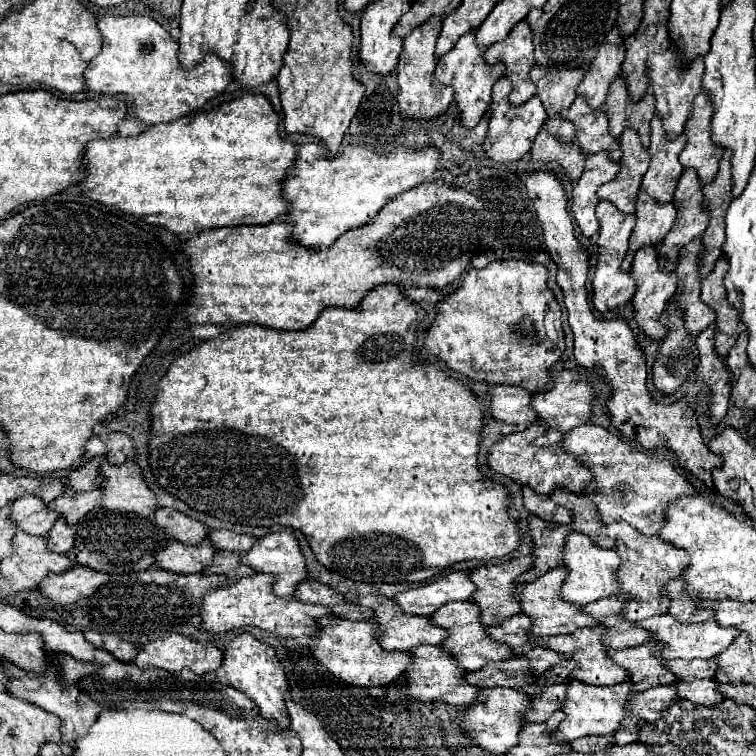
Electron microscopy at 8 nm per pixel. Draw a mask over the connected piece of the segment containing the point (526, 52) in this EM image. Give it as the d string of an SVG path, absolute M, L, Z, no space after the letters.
M528 22L516 24L506 40L492 44L484 52L486 62L504 62L506 74L514 82L514 90L510 94L512 104L524 104L534 92L536 84L530 80L530 70L534 62L534 44L532 30Z

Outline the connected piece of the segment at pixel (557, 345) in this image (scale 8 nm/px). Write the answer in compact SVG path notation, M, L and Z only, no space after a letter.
M524 260L490 262L482 270L470 268L460 288L438 304L438 316L428 328L424 338L422 356L442 358L450 370L456 370L468 378L488 380L492 384L522 386L532 392L552 386L550 368L564 354L564 332L560 322L560 306L554 292L548 288L548 270L542 264Z

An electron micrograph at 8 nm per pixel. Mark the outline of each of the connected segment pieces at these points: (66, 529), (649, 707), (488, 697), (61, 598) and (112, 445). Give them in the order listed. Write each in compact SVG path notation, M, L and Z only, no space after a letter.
M58 518L56 526L48 534L48 546L52 546L52 550L56 552L66 554L74 548L74 542L76 542L76 530L64 518Z
M676 684L670 686L656 686L656 688L648 688L640 694L636 694L636 702L632 702L632 714L640 716L642 720L654 722L658 718L662 718L662 712L676 704L678 692L676 692Z
M484 688L484 692L480 694L480 700L466 710L462 726L472 736L472 740L474 740L472 744L482 746L482 748L490 750L492 754L506 754L510 748L514 748L518 744L520 730L526 724L524 714L530 712L530 708L532 708L532 700L522 690Z
M74 566L64 574L44 578L40 590L46 598L58 604L72 604L96 594L110 578L112 576L106 572L96 572L88 566Z
M104 432L104 434L100 434L100 438L108 446L108 460L112 464L130 460L130 456L134 454L134 438L130 438L124 432Z

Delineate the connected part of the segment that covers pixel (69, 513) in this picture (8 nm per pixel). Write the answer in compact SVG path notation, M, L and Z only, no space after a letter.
M96 488L92 492L70 490L68 494L62 494L60 498L56 498L56 502L50 502L48 506L52 506L52 510L60 512L70 524L78 524L80 520L84 520L84 516L88 512L92 512L94 508L100 508L102 498L104 498L104 492L100 488Z

